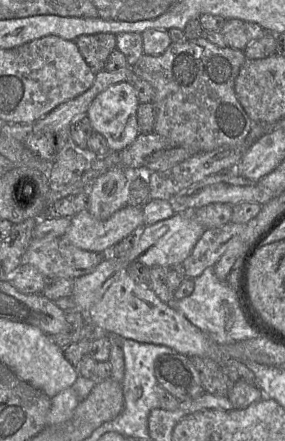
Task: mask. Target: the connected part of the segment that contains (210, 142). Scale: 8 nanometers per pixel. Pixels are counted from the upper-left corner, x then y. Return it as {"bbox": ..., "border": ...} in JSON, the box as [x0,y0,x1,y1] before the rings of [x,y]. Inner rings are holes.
{"bbox":[130,37,253,155],"border":[[[204,37],[171,43],[166,51],[157,56],[143,54],[130,66],[138,78],[146,80],[154,89],[153,104],[157,117],[153,132],[169,139],[177,147],[186,148],[191,155],[207,153],[221,147],[244,147],[247,149],[247,136],[253,126],[235,93],[235,80],[246,61],[244,50],[229,46],[220,48]]]}

